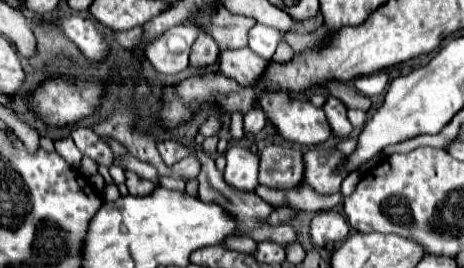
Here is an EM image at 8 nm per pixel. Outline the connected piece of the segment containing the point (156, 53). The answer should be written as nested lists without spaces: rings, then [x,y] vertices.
[[[180,25],[158,37],[146,51],[146,59],[162,75],[174,75],[188,67],[190,47],[202,33],[200,25]]]

